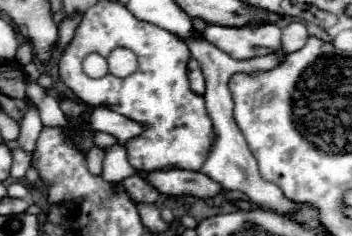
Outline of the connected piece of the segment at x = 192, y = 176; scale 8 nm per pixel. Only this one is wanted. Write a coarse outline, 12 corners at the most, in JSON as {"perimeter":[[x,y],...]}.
{"perimeter":[[166,168],[144,180],[166,196],[216,196],[202,172]]}

